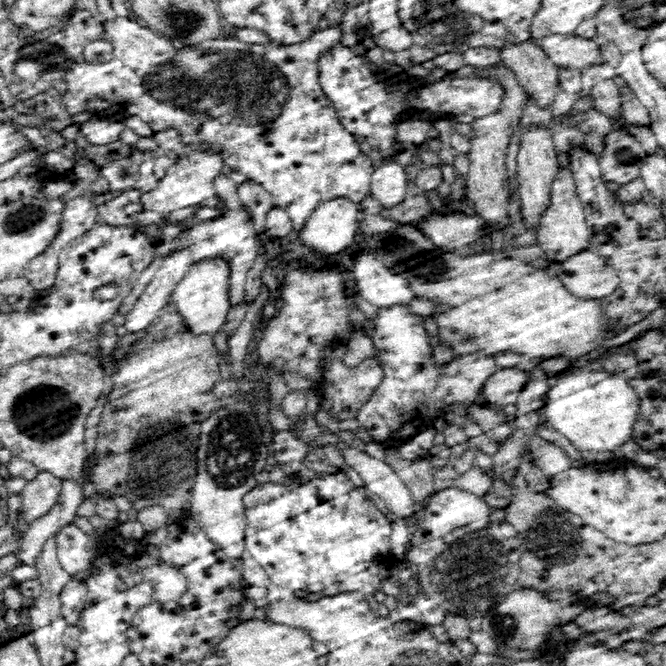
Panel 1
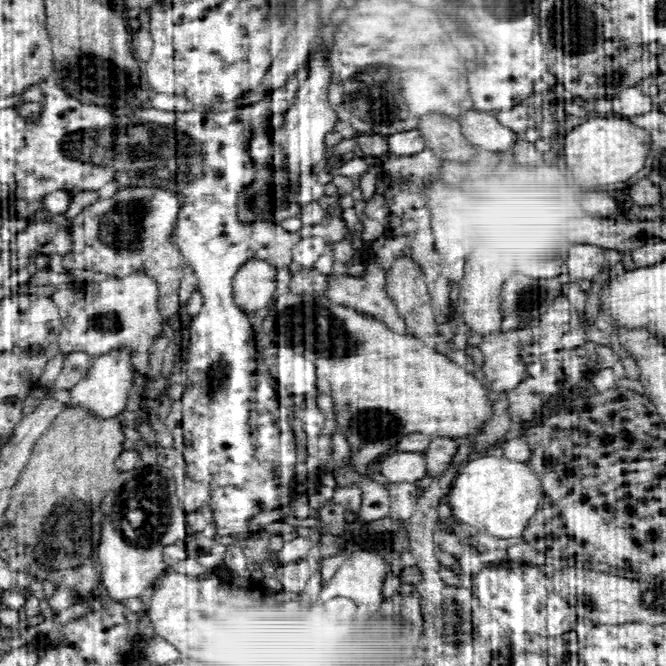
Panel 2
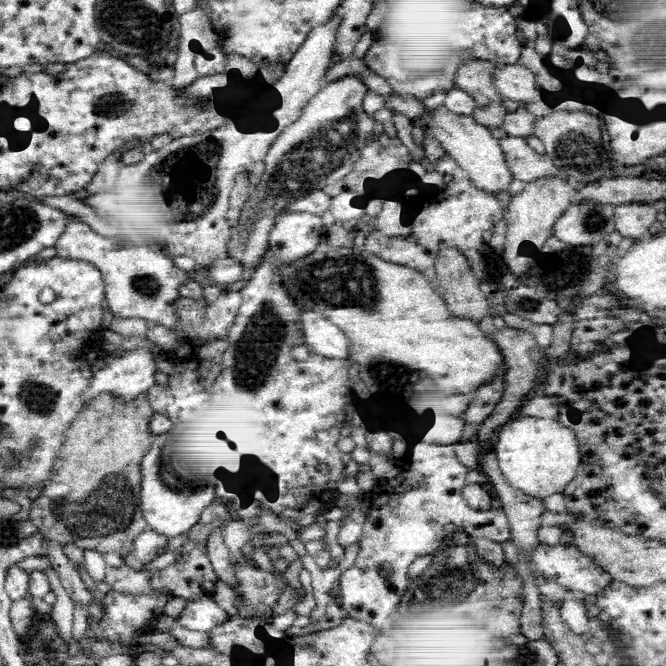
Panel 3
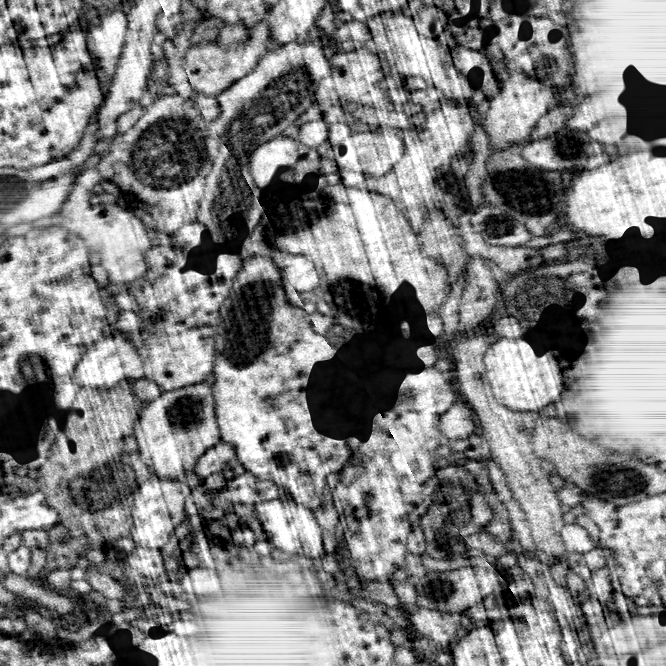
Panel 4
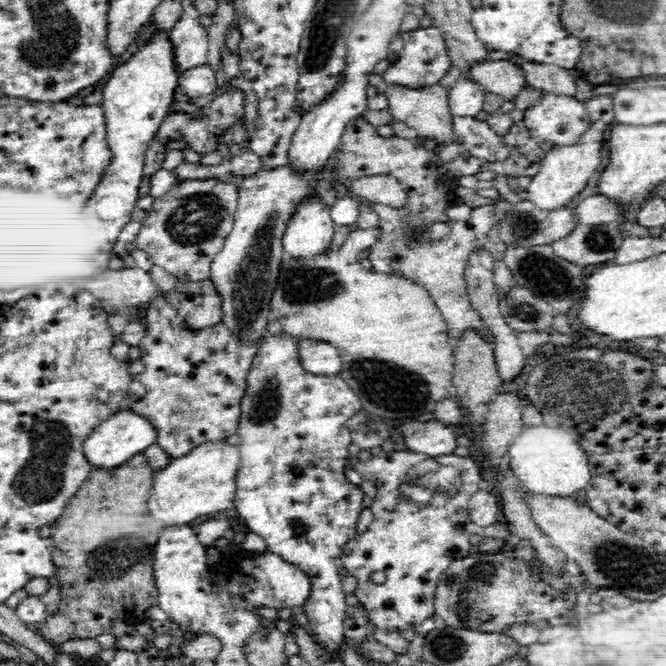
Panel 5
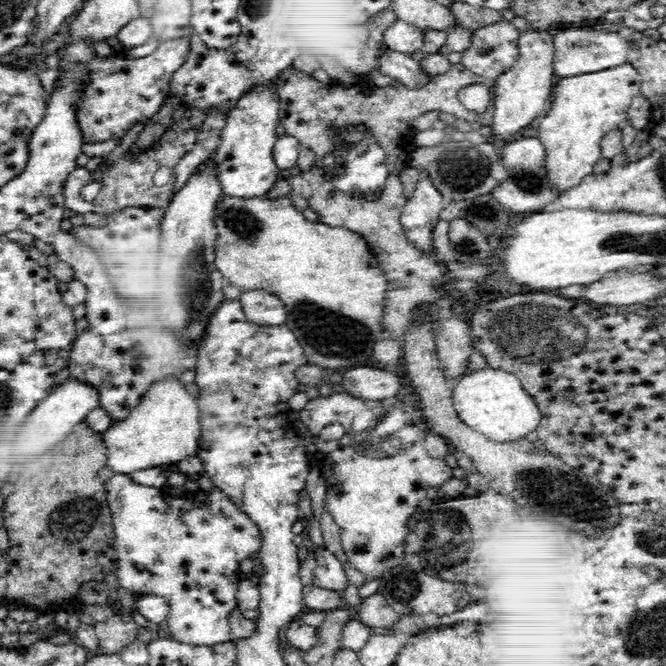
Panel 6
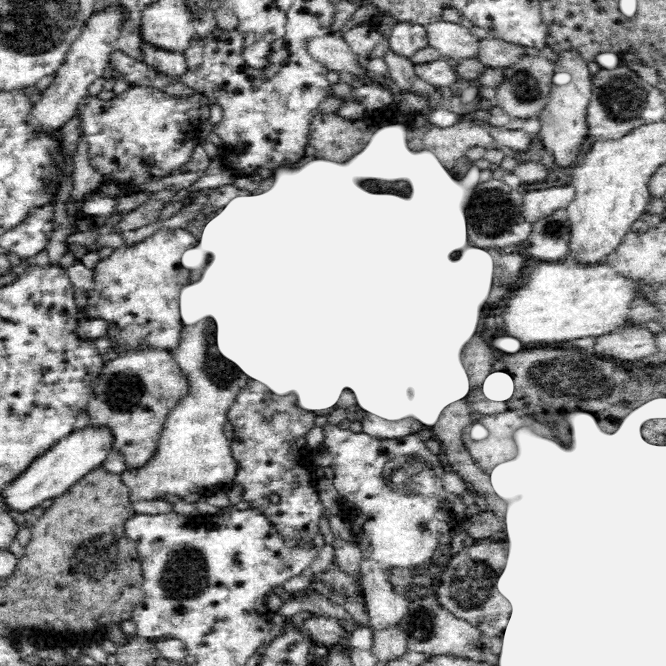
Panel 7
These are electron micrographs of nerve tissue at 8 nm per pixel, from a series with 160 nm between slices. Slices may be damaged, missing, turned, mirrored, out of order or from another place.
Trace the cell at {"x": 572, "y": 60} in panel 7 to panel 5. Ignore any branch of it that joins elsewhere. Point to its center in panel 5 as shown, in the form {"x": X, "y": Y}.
{"x": 566, "y": 169}

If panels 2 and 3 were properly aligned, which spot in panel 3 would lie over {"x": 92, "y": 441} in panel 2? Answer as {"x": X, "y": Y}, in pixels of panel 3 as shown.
{"x": 136, "y": 400}

